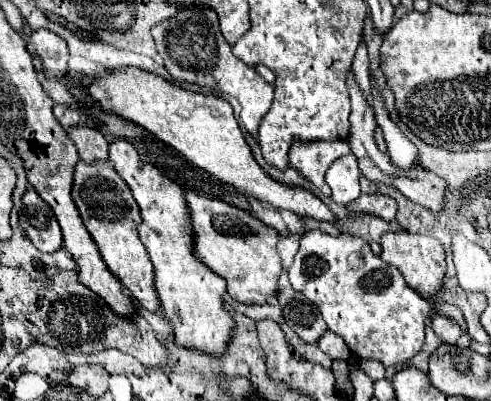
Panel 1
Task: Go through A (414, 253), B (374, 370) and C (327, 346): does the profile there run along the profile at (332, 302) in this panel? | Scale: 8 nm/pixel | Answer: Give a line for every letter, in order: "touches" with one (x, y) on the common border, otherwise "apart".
A: touches (402, 276)
B: touches (375, 360)
C: touches (341, 339)

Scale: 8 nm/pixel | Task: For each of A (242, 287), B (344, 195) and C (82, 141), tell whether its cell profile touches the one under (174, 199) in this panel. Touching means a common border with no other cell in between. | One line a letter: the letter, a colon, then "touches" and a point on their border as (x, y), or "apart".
A: touches (194, 245)
B: apart
C: touches (108, 152)

